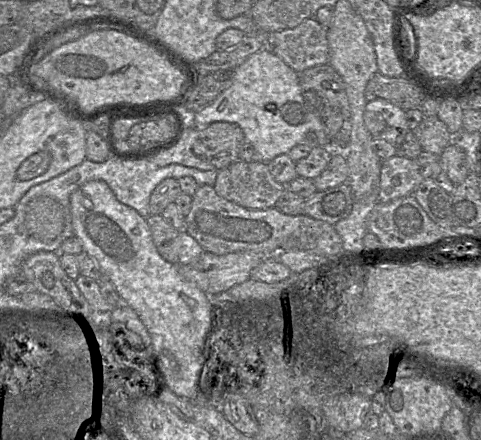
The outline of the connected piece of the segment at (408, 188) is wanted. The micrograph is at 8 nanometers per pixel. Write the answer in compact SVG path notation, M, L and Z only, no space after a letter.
M422 151L415 158L394 155L382 161L379 176L379 202L412 195L426 178L433 177L439 169L439 156Z

